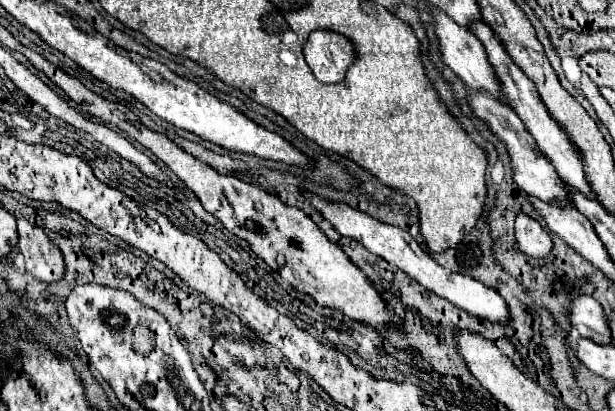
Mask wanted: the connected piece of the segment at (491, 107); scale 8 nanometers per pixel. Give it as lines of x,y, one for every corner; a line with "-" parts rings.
468,90
468,98
470,98
470,106
474,110
474,114
478,118
482,118
492,132
496,132
500,136
500,140
504,140
504,144
508,146
510,158
512,158
512,168
514,168
514,182
530,196
558,206
558,208
576,208
570,192
566,190
564,180
558,176
558,172
554,170
554,166
546,160
546,156
538,150
536,140
532,138
532,134
526,130
526,126
522,124
522,120
518,118
518,114
512,108
506,108
504,104
498,104
496,100
490,100
490,96
486,96
486,92
470,92

